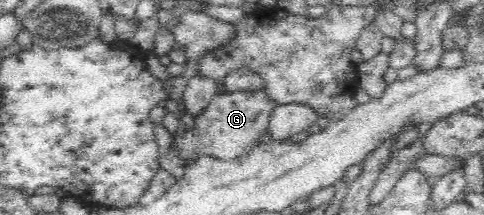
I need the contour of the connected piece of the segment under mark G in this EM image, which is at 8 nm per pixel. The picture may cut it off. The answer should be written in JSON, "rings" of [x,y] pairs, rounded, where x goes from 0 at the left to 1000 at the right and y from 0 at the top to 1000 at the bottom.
{"rings":[[[550,400],[444,433],[428,493],[411,530],[399,535],[399,595],[353,623],[357,651],[351,688],[362,688],[370,744],[378,753],[378,781],[413,726],[459,749],[490,744],[498,716],[504,721],[510,698],[537,670],[539,633],[552,637],[560,535],[574,493],[574,474],[558,451]]]}

